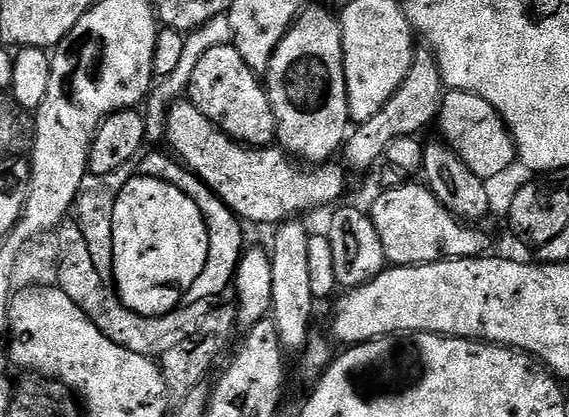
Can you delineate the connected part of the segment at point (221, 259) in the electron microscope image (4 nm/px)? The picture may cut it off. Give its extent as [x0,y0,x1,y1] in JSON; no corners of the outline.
[138,153,245,306]

